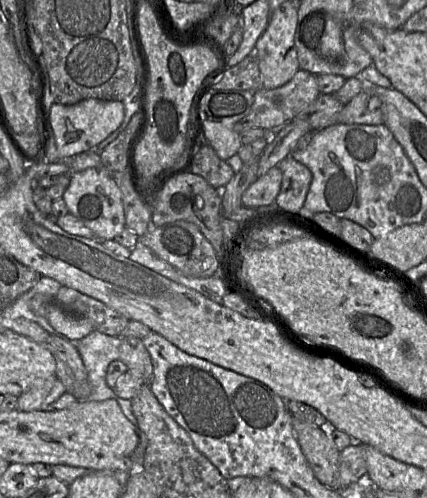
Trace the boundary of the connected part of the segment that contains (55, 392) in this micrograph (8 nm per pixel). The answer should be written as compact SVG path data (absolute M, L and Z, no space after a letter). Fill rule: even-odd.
M53 376L23 393L18 398L17 409L23 412L45 411L46 406L57 401L65 392L63 383Z

